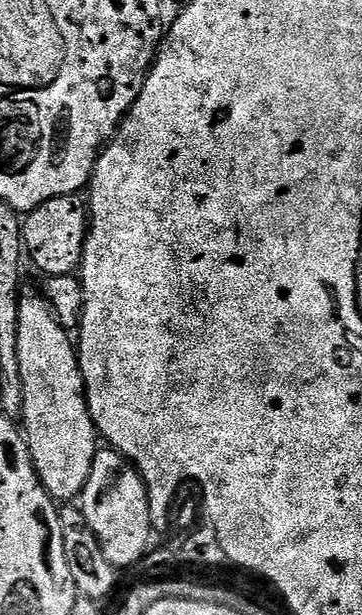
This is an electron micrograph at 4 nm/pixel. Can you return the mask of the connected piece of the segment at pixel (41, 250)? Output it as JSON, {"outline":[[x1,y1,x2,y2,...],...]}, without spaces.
{"outline":[[78,195,58,196,26,213,23,246,30,263,32,260,44,272,44,277,70,276,83,263,83,247,89,231,89,208,79,199]]}

